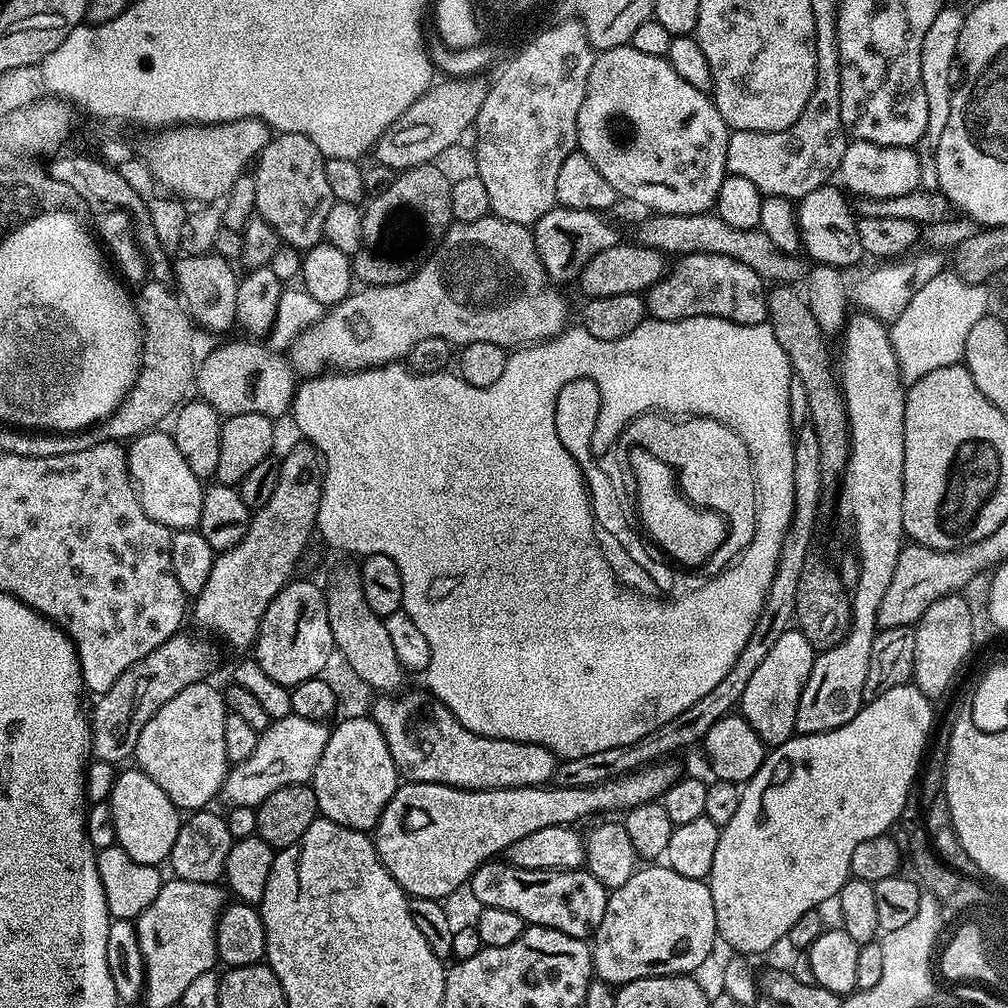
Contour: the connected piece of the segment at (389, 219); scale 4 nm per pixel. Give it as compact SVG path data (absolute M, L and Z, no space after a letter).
M433 162L403 169L382 194L371 197L362 212L363 246L352 260L355 277L376 287L411 276L451 227L451 189L452 183Z

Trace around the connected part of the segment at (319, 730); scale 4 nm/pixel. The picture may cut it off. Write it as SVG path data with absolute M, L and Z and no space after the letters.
M295 714L272 720L257 739L254 754L239 761L224 779L223 799L228 799L229 805L238 808L256 808L287 784L309 783L328 745L329 731L327 723Z

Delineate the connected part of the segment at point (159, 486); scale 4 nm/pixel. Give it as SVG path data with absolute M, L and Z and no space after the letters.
M153 430L137 436L127 445L128 472L132 475L132 482L136 491L140 493L140 501L162 526L173 530L199 529L202 518L202 498L205 485L190 470L186 458L182 458L182 450L178 450L175 435L164 433L164 430Z

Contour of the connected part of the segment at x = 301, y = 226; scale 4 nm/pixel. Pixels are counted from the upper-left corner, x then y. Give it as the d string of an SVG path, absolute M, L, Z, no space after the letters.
M281 132L269 139L254 161L255 215L271 224L287 247L307 250L324 240L326 214L334 202L326 182L325 159L310 138Z

